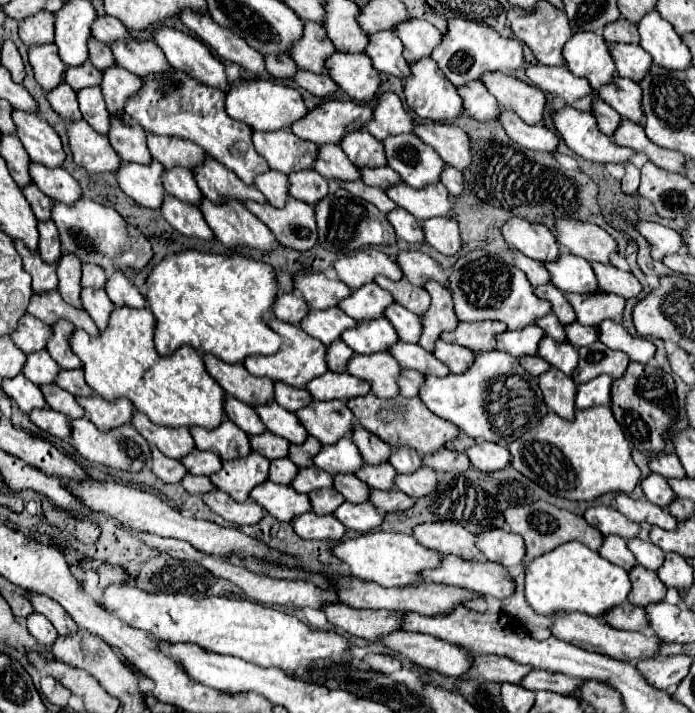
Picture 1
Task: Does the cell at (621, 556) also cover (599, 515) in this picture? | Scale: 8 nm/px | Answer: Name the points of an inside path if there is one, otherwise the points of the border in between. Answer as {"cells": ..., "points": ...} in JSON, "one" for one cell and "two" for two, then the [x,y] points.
{"cells":"two","points":[[605,537],[616,535],[620,536],[620,538],[623,538],[627,541]]}

